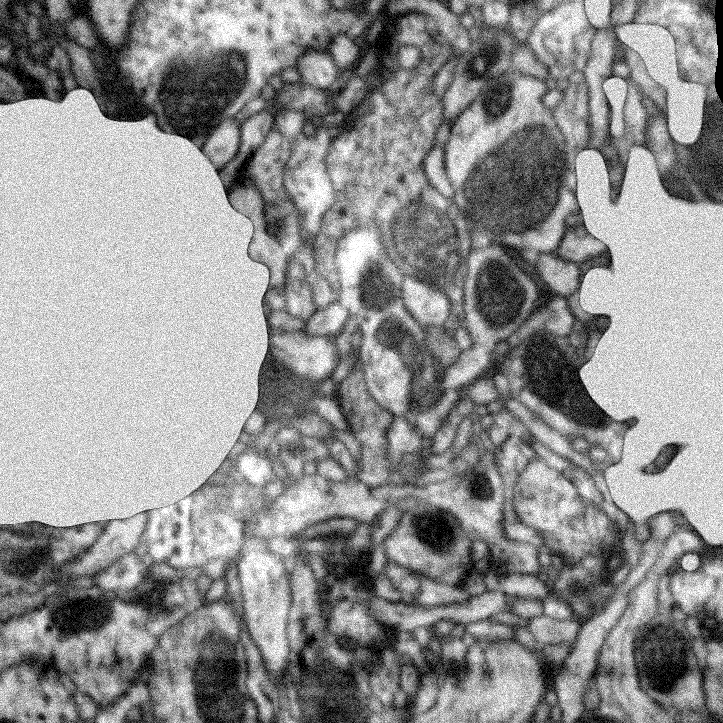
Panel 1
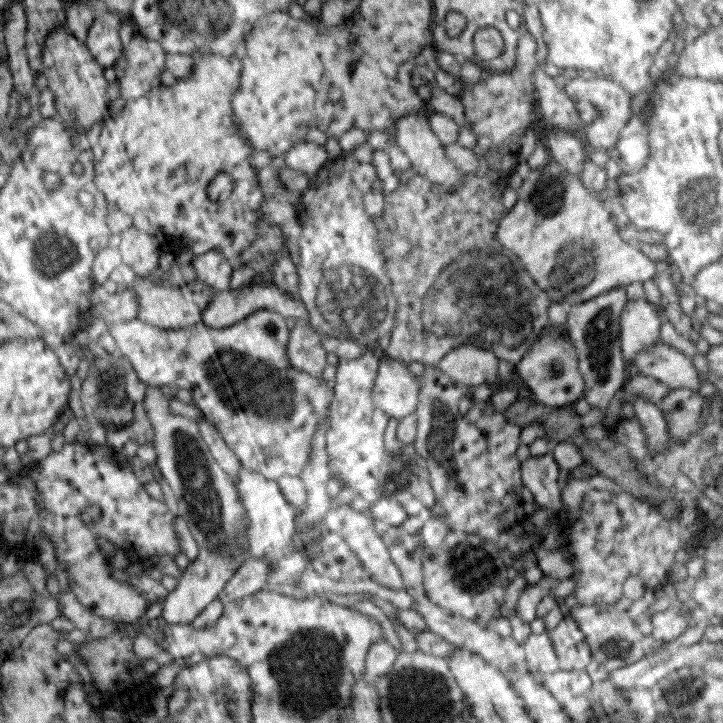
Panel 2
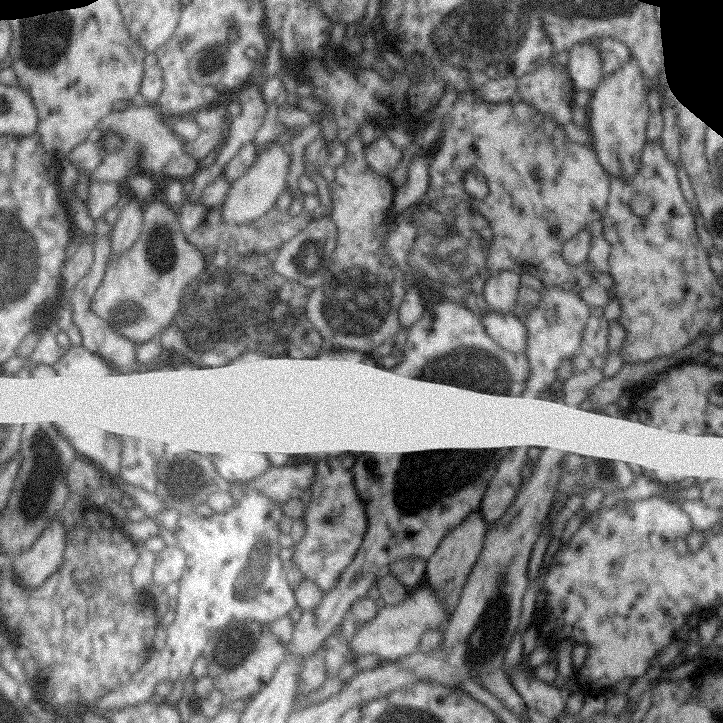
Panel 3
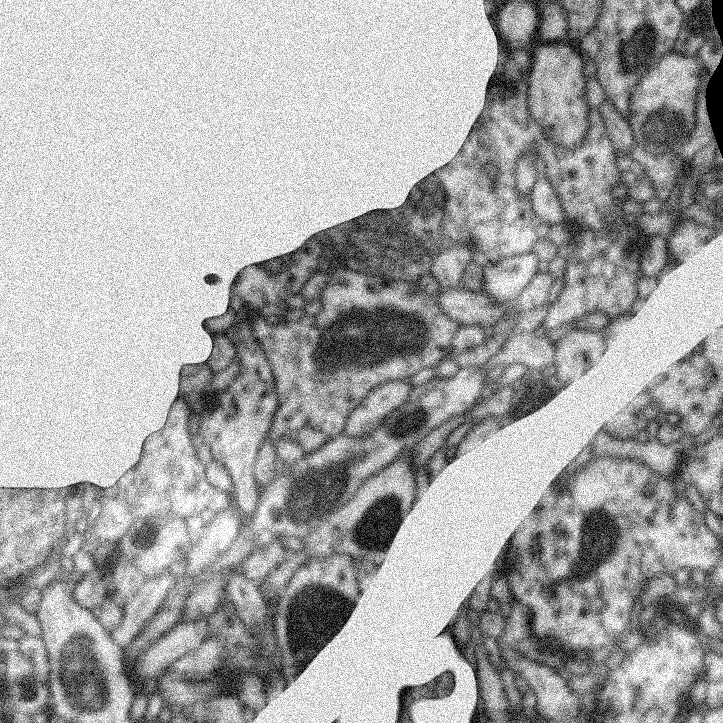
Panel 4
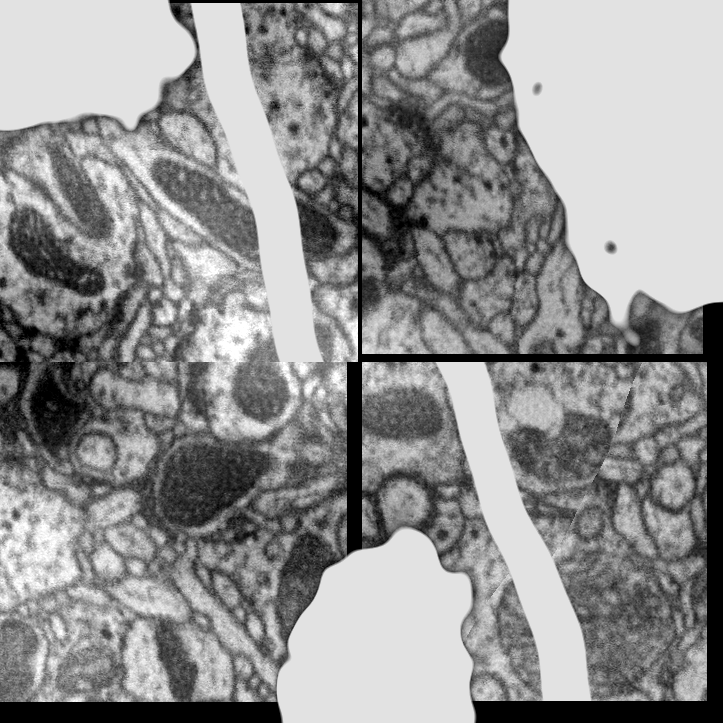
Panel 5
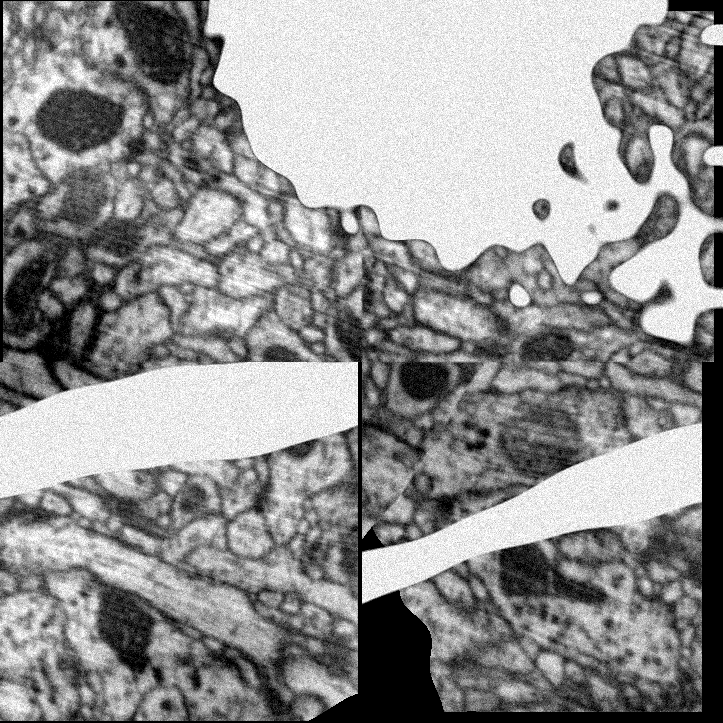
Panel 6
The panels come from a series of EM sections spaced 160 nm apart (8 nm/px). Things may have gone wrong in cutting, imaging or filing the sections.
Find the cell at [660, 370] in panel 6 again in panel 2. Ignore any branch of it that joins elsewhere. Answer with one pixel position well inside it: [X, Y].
[271, 519]

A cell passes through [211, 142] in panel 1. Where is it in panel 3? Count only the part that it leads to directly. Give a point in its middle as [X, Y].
[382, 157]

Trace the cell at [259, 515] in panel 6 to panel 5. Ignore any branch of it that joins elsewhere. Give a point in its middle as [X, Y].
[473, 255]

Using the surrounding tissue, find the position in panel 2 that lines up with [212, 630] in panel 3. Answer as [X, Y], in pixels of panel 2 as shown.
[499, 548]

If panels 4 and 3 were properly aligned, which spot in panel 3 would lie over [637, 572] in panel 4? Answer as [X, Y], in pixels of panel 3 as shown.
[682, 614]

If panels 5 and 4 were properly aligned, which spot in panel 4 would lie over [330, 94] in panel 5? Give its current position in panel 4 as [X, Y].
[285, 357]

